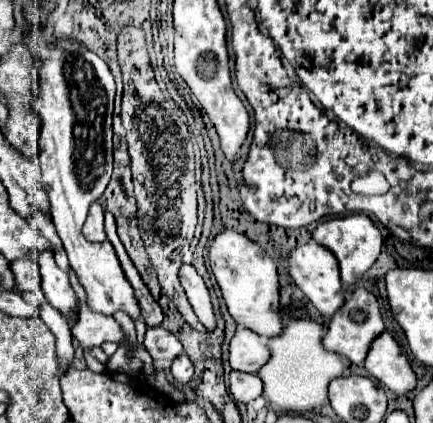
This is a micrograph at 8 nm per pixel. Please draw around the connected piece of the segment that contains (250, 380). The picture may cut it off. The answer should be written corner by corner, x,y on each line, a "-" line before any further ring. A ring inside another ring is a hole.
230,372
230,394
236,402
248,404
262,394
262,380
250,372

